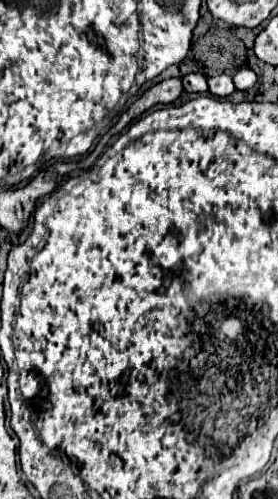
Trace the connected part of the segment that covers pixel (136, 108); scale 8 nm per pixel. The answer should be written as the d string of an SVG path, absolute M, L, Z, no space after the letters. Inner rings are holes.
M167 78L167 80L159 82L159 84L155 84L155 86L149 88L139 100L135 100L135 102L129 106L129 110L127 110L127 112L121 116L121 120L109 130L109 134L113 136L113 134L121 132L125 126L131 124L131 120L139 118L143 112L147 112L147 110L153 108L155 104L171 104L171 102L175 102L175 100L181 96L181 92L183 92L183 84L181 84L179 78Z

